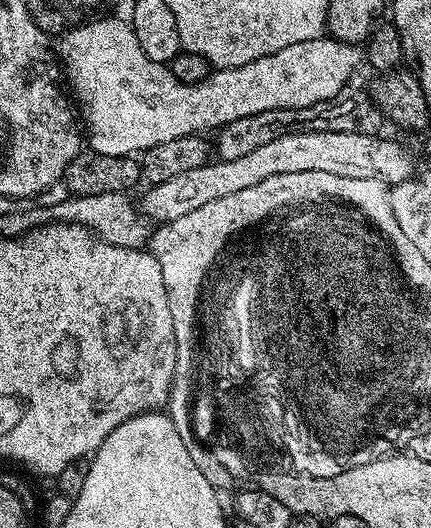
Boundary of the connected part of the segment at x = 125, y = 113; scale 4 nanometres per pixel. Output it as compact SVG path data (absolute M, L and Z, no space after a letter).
M103 17L80 23L62 36L61 67L69 87L71 82L73 95L75 90L74 98L81 116L89 121L89 130L93 133L96 146L105 153L134 156L153 145L161 145L161 141L177 141L177 137L211 130L214 132L229 125L229 121L253 117L253 113L265 113L273 109L305 109L309 105L317 105L317 101L333 97L352 82L352 44L324 37L313 41L297 41L297 45L279 49L269 57L257 57L257 61L249 61L249 65L215 69L200 83L185 84L173 75L168 64L153 61L153 57L145 54L126 18L99 18Z

